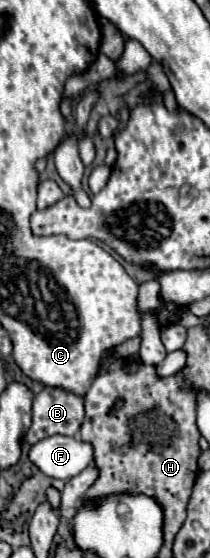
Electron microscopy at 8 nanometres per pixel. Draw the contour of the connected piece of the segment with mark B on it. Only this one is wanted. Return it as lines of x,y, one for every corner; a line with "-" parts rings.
42,388
34,398
32,426
26,434
28,444
54,434
74,436
84,422
84,398
62,388

